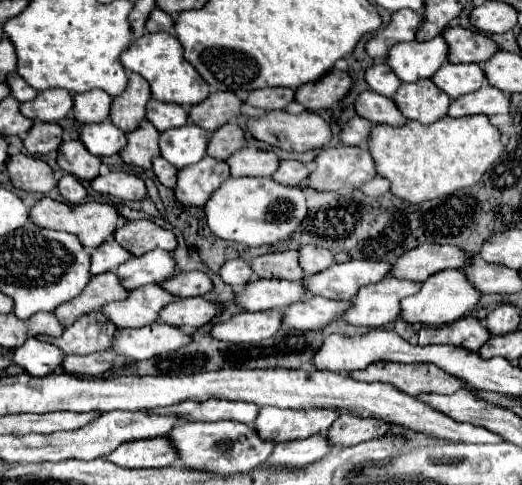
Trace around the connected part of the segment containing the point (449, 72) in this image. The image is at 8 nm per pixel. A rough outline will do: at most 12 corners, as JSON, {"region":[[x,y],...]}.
{"region":[[446,63],[432,77],[452,99],[488,85],[482,65]]}

